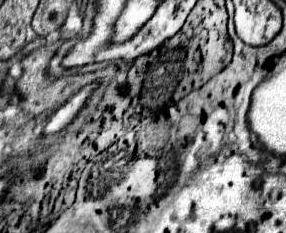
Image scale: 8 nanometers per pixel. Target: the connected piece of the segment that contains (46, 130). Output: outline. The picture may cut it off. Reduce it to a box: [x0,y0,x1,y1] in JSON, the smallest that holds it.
[43,86,99,136]

